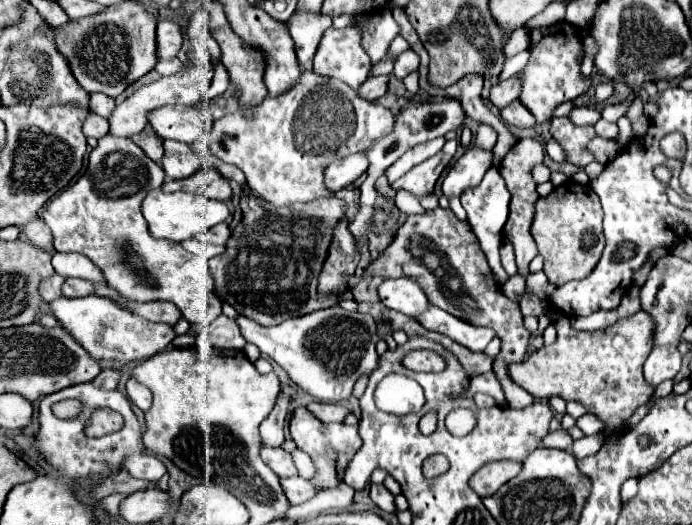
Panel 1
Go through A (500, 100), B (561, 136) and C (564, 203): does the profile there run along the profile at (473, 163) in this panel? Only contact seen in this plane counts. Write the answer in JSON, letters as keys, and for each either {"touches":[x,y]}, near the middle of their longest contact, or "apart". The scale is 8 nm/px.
{"A":"apart","B":"apart","C":"apart"}

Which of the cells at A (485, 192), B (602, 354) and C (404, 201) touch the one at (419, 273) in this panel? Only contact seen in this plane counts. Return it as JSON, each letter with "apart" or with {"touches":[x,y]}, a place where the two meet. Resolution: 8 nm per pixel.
{"A":{"touches":[484,254]},"B":{"touches":[517,383]},"C":{"touches":[417,214]}}

